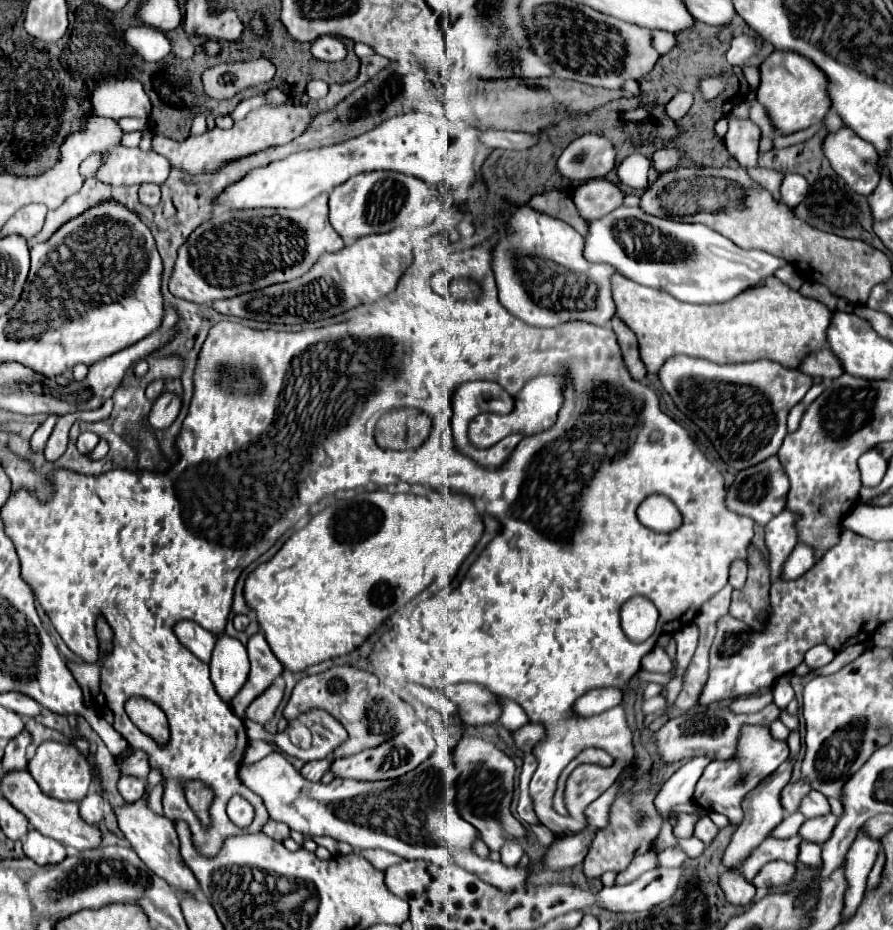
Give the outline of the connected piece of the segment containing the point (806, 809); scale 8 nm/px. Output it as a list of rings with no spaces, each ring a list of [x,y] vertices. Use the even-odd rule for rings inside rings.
[[[811,792],[807,794],[801,804],[799,804],[799,812],[805,816],[805,818],[815,818],[815,816],[823,816],[823,814],[829,814],[829,804],[827,804],[827,798],[821,794],[821,792]]]

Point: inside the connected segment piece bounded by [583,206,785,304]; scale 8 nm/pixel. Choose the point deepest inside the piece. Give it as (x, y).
(672, 256)

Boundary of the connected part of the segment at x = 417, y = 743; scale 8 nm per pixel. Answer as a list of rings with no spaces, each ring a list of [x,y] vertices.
[[[417,722],[415,726],[403,730],[401,734],[383,742],[377,748],[369,748],[369,750],[363,750],[359,754],[345,756],[345,758],[335,758],[331,762],[331,772],[337,778],[349,778],[349,780],[365,780],[365,782],[393,780],[393,778],[399,778],[399,776],[415,770],[433,752],[435,752],[435,738],[429,738],[429,728],[421,722]]]

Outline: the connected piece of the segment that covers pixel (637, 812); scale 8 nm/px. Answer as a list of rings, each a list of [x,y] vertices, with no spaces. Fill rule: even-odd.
[[[651,774],[639,776],[637,788],[641,788],[641,790],[631,792],[633,796],[625,794],[625,796],[619,796],[615,802],[615,804],[633,804],[633,814],[609,814],[609,824],[603,830],[599,830],[599,834],[595,834],[593,844],[591,844],[591,848],[585,856],[585,864],[583,864],[587,878],[601,876],[607,870],[621,872],[631,864],[631,860],[637,854],[645,854],[647,850],[651,850],[653,840],[657,838],[657,834],[661,830],[661,818],[653,806],[653,798],[659,788],[655,788]]]

